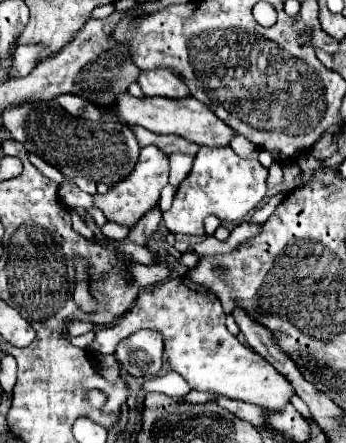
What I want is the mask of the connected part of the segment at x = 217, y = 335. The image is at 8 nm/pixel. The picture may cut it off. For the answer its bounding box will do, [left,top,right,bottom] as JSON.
[91,277,293,409]

